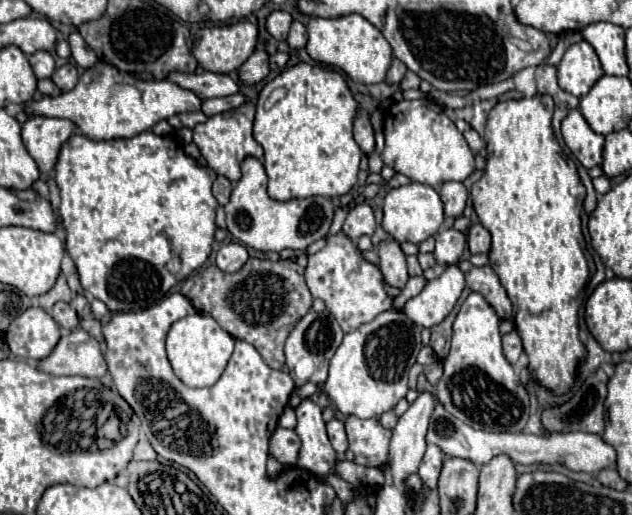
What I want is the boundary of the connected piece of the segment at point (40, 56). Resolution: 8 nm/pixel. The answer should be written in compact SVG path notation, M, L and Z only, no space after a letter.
M39 50L35 54L29 56L29 62L31 62L31 68L35 72L35 76L41 80L41 78L49 78L55 70L55 62L53 62L53 56L47 52L47 50Z

